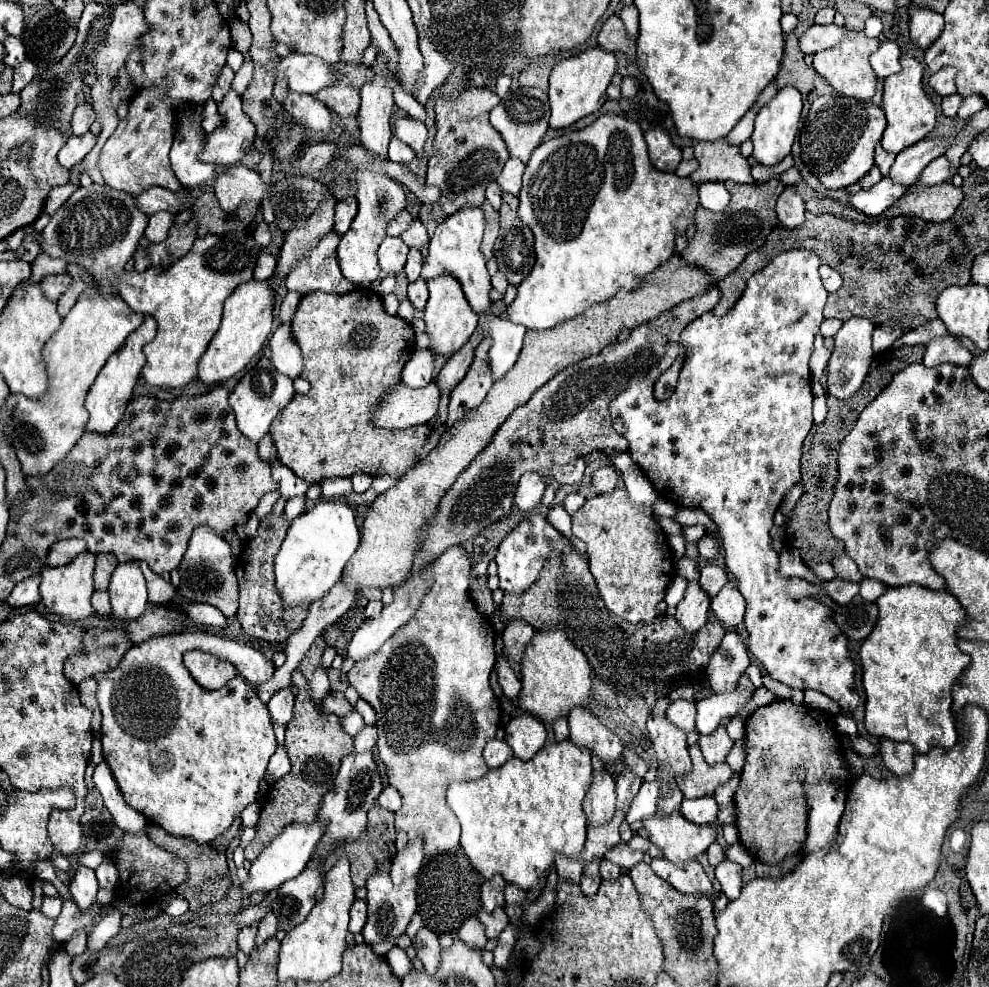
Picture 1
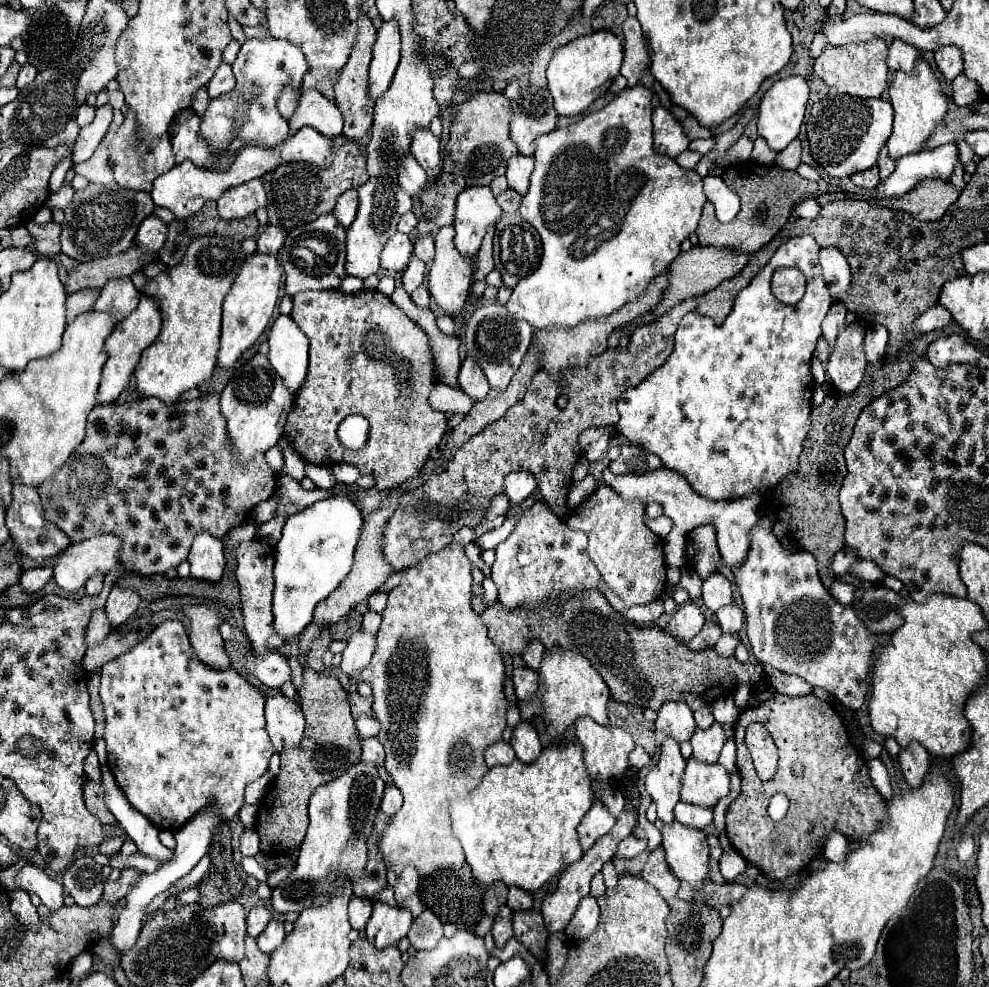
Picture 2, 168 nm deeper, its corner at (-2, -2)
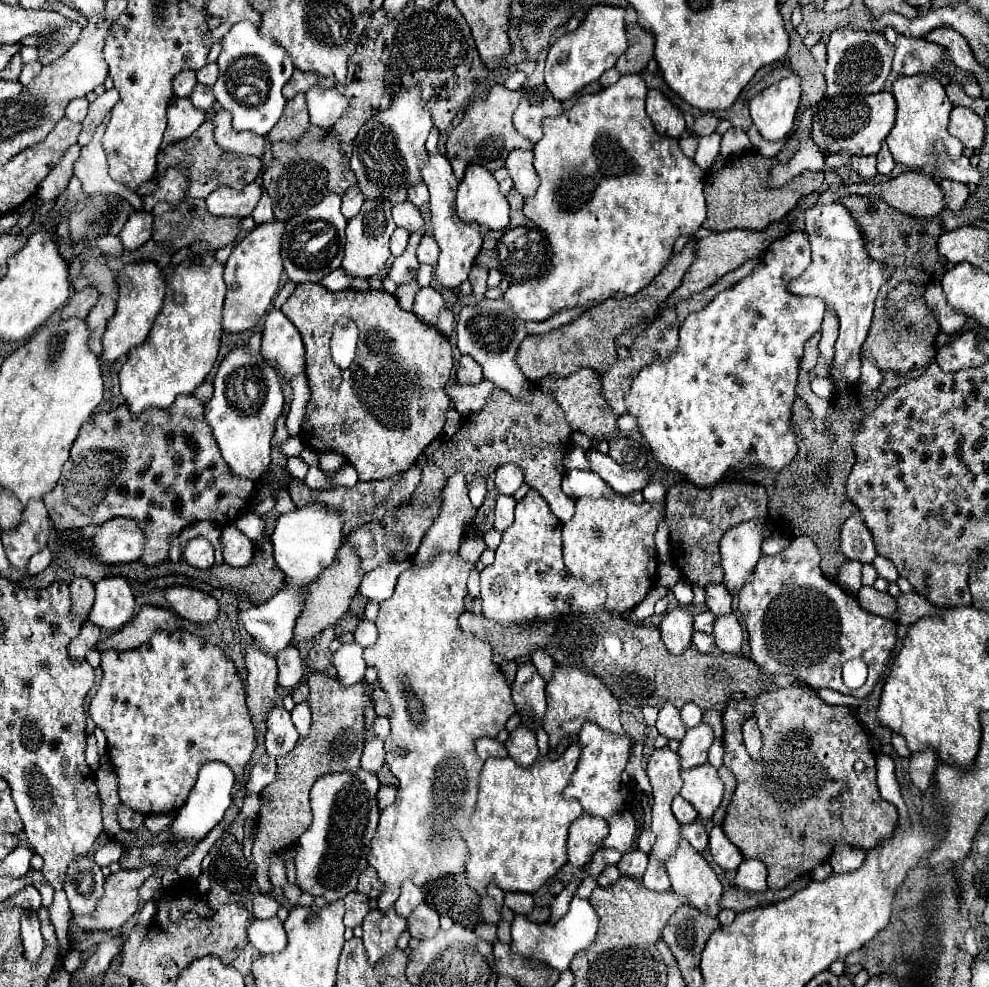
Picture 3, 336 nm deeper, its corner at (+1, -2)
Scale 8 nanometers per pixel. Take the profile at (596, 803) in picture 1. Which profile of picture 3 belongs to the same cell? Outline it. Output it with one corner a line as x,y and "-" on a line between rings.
581,815
569,829
567,857
573,867
583,867
607,837
607,823
599,817

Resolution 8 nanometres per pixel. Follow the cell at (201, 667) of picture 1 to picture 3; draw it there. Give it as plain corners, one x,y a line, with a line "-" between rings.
185,585
165,587
165,599
169,601
171,609
179,617
189,619
193,623
213,621
217,617
217,611
219,611
215,597
211,597
199,589
185,587

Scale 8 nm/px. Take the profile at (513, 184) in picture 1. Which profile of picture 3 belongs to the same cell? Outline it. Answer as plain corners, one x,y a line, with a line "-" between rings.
515,149
509,153
505,167
511,173
513,185
515,189
523,195
523,197
531,197
537,191
537,171
533,167
533,153
527,149

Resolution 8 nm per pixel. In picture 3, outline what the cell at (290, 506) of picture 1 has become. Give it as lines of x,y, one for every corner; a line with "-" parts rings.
251,511
241,513
239,519
235,521
235,525
237,525
237,527
239,527
251,541
261,539
263,533
265,533
265,521
263,521
259,515
251,513

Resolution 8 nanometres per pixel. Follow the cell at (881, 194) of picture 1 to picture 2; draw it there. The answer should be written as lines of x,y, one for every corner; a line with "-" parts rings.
940,145
932,151
904,155
900,161
896,161
894,173
876,187
878,189
876,199
904,197
904,193
912,191
922,179
948,181
956,159
958,159
956,145

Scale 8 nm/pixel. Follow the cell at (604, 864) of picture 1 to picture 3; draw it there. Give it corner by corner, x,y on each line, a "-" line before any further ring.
609,865
609,867
605,867
605,871
599,875
597,881
599,881
601,887
611,887
611,885
617,883
619,877
621,877
621,873
619,873
617,865

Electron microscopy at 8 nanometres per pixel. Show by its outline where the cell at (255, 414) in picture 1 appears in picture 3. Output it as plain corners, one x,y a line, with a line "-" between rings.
241,347
229,351
219,363
213,387
215,393
205,405
205,421
209,423
229,469
237,477
257,481
269,469
275,419
283,409
283,391
277,373
269,363
253,357
249,349

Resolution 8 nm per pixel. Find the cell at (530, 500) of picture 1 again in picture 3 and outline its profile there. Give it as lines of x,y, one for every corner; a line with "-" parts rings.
503,465
495,471
495,487
503,495
515,495
515,491
523,485
523,471
517,465

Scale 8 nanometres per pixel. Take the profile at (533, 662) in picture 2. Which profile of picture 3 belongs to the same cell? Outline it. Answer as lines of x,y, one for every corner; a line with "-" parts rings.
535,649
535,651
533,651
533,665
537,667
539,675
541,675
545,681
551,679
553,669
555,669
555,661
553,661
543,649

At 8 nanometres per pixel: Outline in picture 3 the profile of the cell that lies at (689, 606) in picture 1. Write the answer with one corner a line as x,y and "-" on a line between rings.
675,607
669,611
659,625
663,643
671,655
681,655
691,645
693,615
687,607

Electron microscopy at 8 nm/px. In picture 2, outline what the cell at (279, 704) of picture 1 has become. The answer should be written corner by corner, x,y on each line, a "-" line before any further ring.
284,695
266,699
266,731
276,751
288,745
296,745
304,733
304,715
298,703
292,703

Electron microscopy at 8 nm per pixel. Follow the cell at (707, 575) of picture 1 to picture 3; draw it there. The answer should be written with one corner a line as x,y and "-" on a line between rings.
723,583
707,585
705,591
707,591
707,601
705,601
705,603
707,603
707,607
709,607
717,617
731,613
731,595
729,595
729,591
725,589

